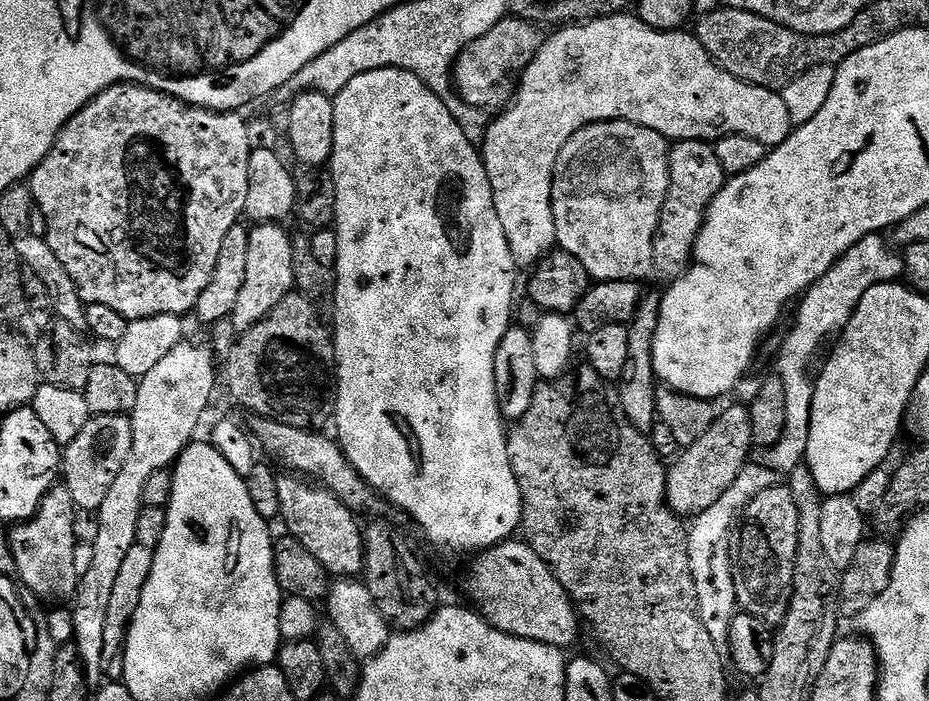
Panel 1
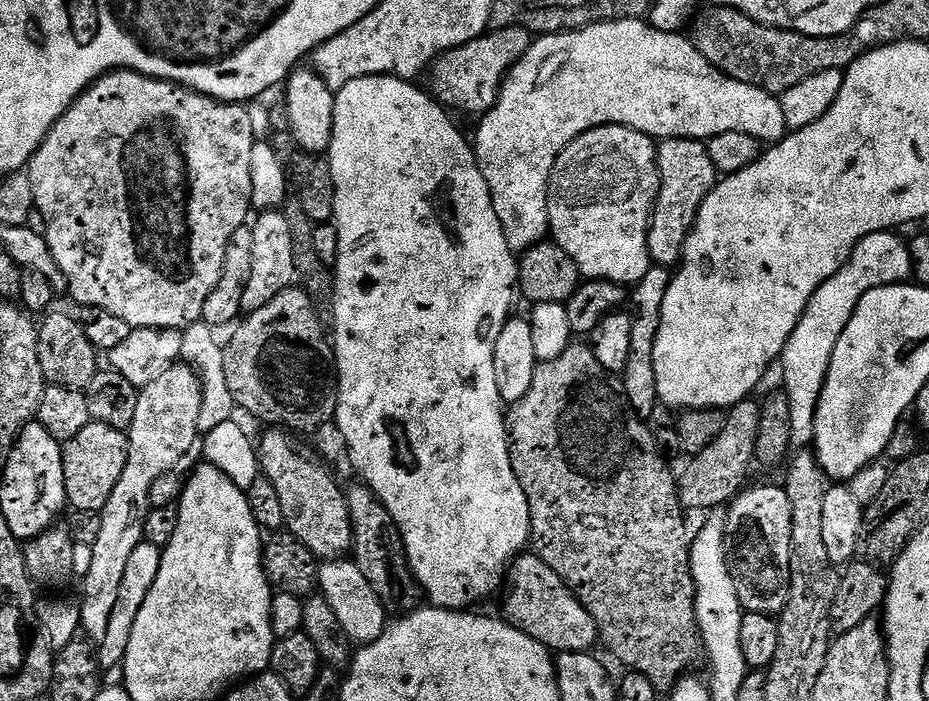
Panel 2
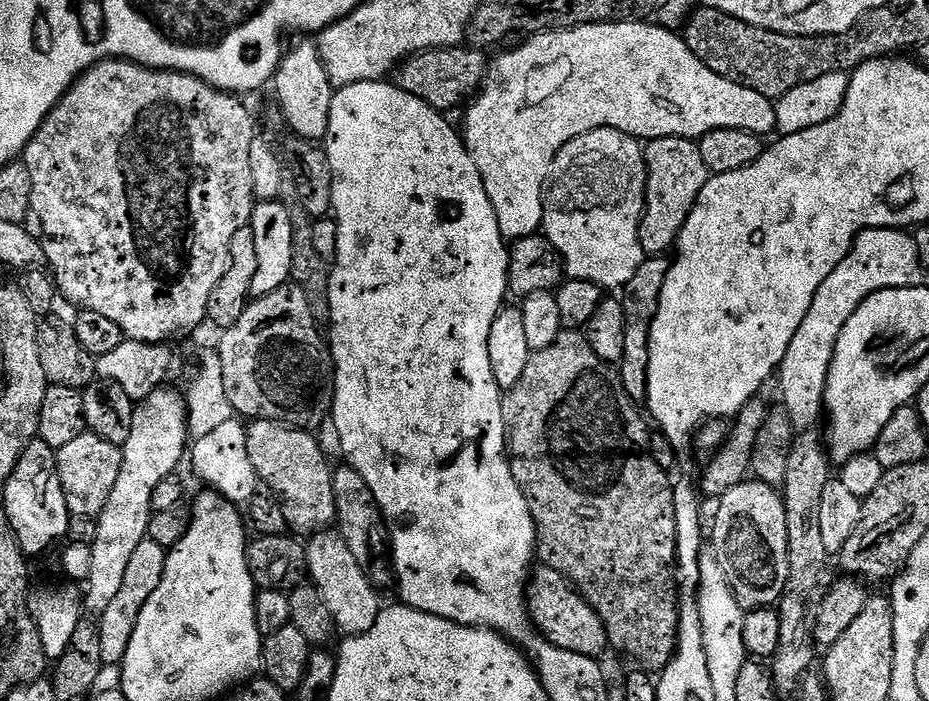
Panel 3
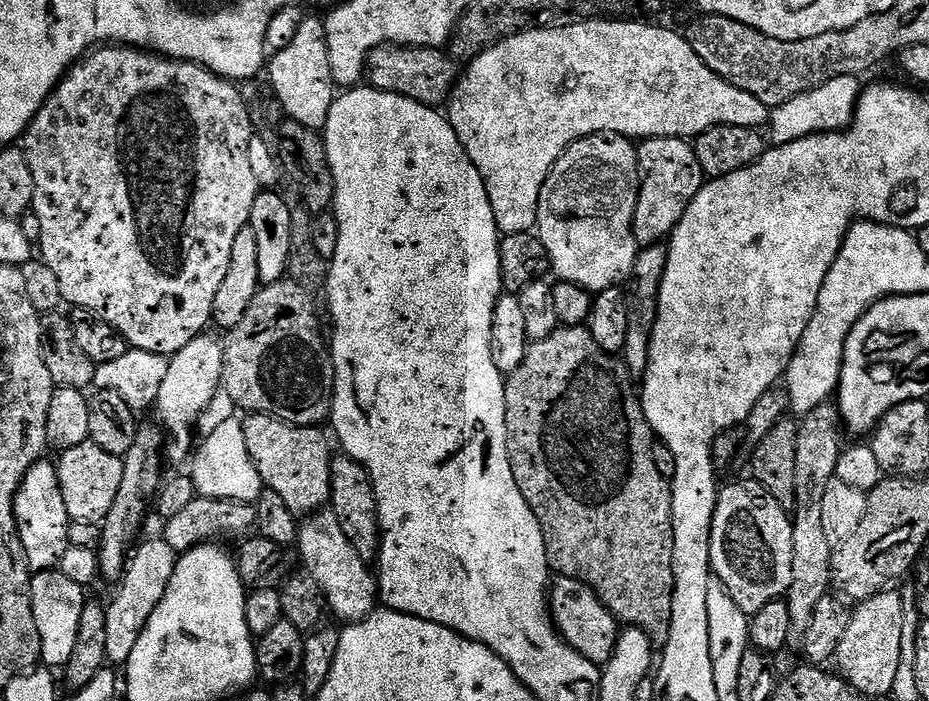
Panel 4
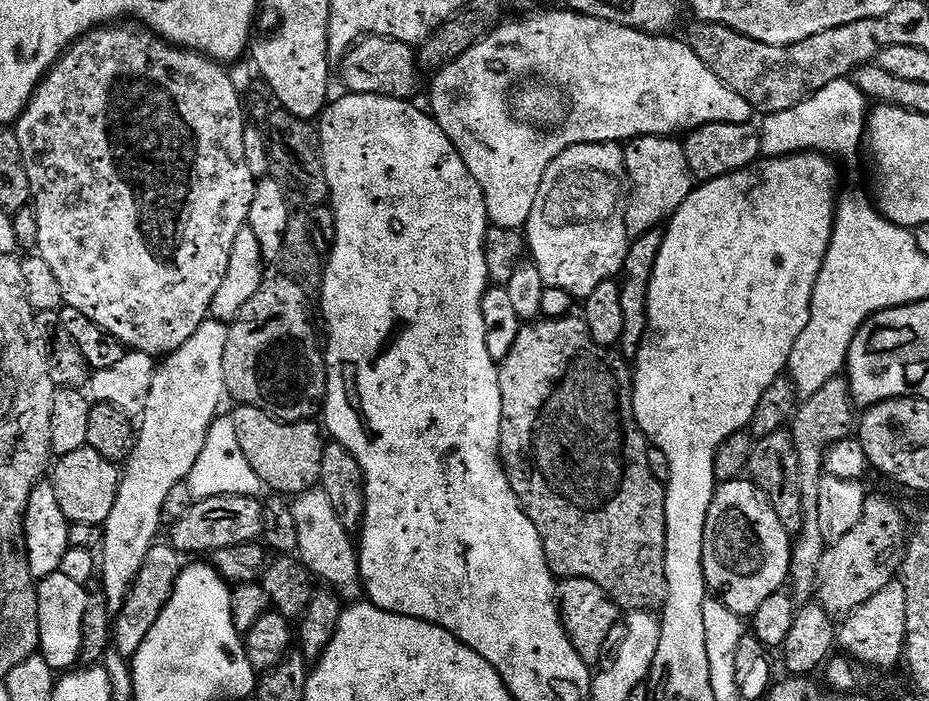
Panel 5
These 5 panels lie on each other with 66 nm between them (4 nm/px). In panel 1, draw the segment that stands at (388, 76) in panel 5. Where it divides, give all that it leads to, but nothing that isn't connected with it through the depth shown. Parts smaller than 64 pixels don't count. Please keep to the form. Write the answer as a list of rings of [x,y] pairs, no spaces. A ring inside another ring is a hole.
[[[505,18],[482,38],[470,42],[456,60],[452,69],[454,88],[470,106],[481,108],[486,114],[499,114],[516,97],[518,81],[530,62],[539,54],[546,36],[537,25],[528,20]]]

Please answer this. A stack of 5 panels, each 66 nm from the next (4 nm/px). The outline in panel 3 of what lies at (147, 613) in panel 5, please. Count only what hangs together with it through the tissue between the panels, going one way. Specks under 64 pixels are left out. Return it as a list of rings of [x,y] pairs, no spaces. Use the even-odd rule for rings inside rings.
[[[143,540],[138,542],[126,575],[122,578],[122,587],[110,606],[99,615],[100,637],[102,638],[102,662],[123,665],[126,646],[130,646],[130,638],[134,638],[134,626],[138,626],[138,614],[142,614],[142,606],[146,606],[146,598],[158,590],[158,582],[162,582],[162,570],[166,570],[168,552],[158,542]]]

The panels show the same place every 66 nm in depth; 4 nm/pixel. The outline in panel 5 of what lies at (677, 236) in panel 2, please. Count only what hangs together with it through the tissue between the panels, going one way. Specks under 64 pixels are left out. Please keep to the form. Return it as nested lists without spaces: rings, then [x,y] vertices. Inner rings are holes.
[[[637,136],[636,139],[627,141],[624,148],[624,161],[628,167],[628,187],[630,189],[626,210],[626,230],[629,237],[635,238],[671,220],[682,206],[682,202],[686,202],[686,198],[691,194],[694,181],[690,166],[686,166],[683,143],[671,136]]]

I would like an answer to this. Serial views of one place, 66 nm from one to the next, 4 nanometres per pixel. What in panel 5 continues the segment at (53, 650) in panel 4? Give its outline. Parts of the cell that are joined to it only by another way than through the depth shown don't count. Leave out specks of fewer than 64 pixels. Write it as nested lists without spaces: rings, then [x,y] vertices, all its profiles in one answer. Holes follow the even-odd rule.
[[[58,571],[38,581],[36,593],[38,594],[38,630],[40,631],[39,656],[55,670],[75,669],[82,660],[80,654],[82,617],[86,615],[89,589],[83,584],[66,578],[66,574]]]

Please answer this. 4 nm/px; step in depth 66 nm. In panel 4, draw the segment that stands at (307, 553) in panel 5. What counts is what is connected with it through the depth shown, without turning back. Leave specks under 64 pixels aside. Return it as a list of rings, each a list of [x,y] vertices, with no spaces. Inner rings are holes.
[[[330,510],[313,512],[300,524],[300,534],[298,537],[298,560],[302,565],[303,571],[314,577],[318,586],[322,590],[327,607],[343,622],[355,622],[364,620],[370,613],[376,611],[378,607],[378,580],[375,575],[368,573],[369,565],[354,550],[345,532],[338,526],[338,519]]]

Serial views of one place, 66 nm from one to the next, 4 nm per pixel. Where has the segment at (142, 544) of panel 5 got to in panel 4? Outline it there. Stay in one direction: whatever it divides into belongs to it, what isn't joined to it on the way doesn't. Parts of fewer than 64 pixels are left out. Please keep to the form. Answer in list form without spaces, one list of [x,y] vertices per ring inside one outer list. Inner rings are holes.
[[[208,335],[195,336],[182,351],[169,359],[166,378],[162,381],[162,390],[158,390],[158,398],[154,405],[155,411],[160,411],[161,421],[159,420],[159,423],[168,439],[166,444],[167,455],[169,452],[176,460],[185,459],[184,461],[187,461],[189,459],[194,448],[194,440],[192,444],[192,423],[203,414],[204,407],[215,398],[216,392],[218,396],[218,385],[221,383],[224,374],[224,345],[219,339],[216,341],[214,337]]]

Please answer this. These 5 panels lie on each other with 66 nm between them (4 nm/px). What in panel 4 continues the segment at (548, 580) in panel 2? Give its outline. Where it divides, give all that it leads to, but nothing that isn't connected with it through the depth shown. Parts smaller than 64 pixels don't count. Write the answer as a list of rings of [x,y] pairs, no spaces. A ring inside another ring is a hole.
[[[556,576],[550,584],[548,611],[552,614],[552,623],[560,633],[561,640],[565,640],[571,648],[578,650],[582,658],[598,666],[608,663],[616,645],[618,621],[600,601],[598,594],[590,590],[590,586],[569,576]]]

